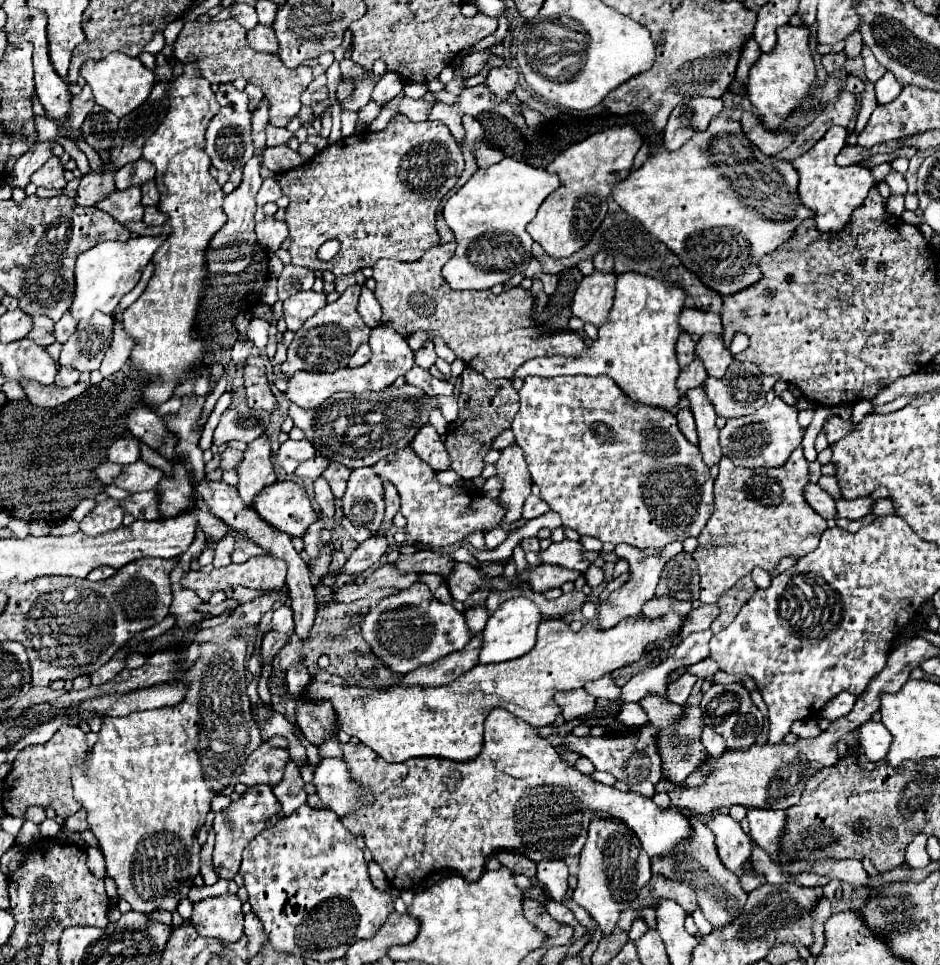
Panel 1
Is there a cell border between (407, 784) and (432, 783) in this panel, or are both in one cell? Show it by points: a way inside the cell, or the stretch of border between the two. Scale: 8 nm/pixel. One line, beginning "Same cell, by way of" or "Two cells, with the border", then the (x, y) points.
Same cell, by way of (424, 784)

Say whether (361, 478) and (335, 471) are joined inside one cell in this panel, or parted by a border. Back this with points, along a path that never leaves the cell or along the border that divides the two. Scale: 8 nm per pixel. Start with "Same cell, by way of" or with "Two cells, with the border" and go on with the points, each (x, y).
Two cells, with the border (341, 499), (344, 496), (346, 490), (346, 483), (352, 471)

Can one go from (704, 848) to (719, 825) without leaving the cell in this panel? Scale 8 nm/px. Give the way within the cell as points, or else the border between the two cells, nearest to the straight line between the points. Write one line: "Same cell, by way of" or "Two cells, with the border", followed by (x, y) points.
Two cells, with the border (706, 824), (707, 828), (714, 834), (718, 859), (721, 859), (721, 862), (739, 877)

